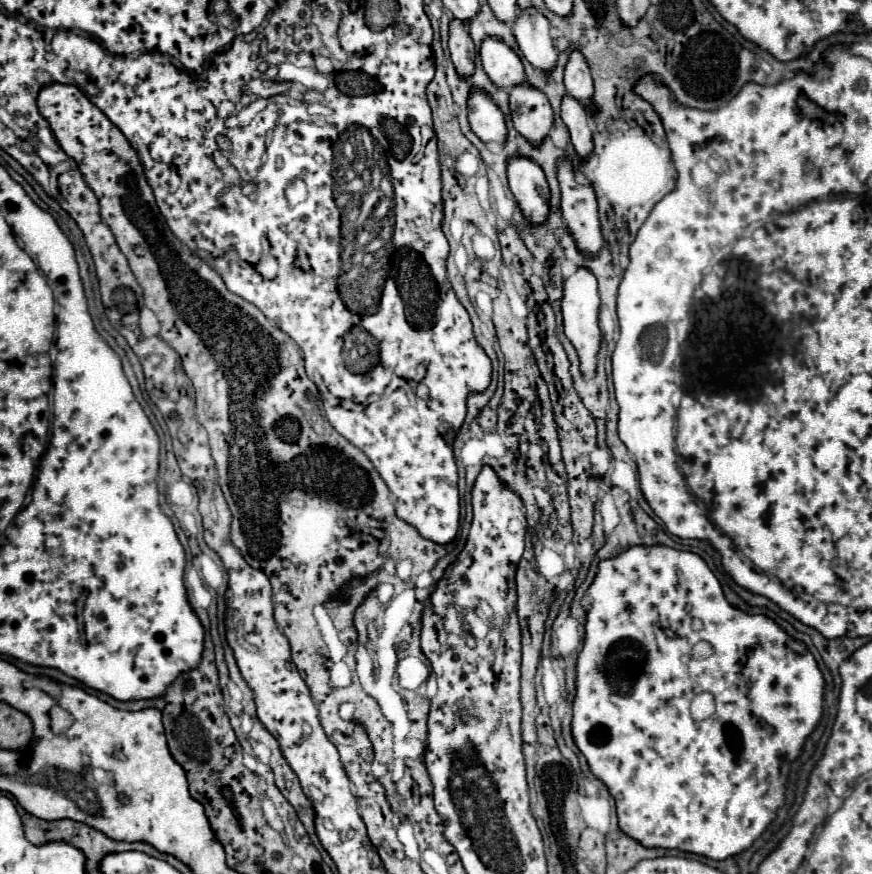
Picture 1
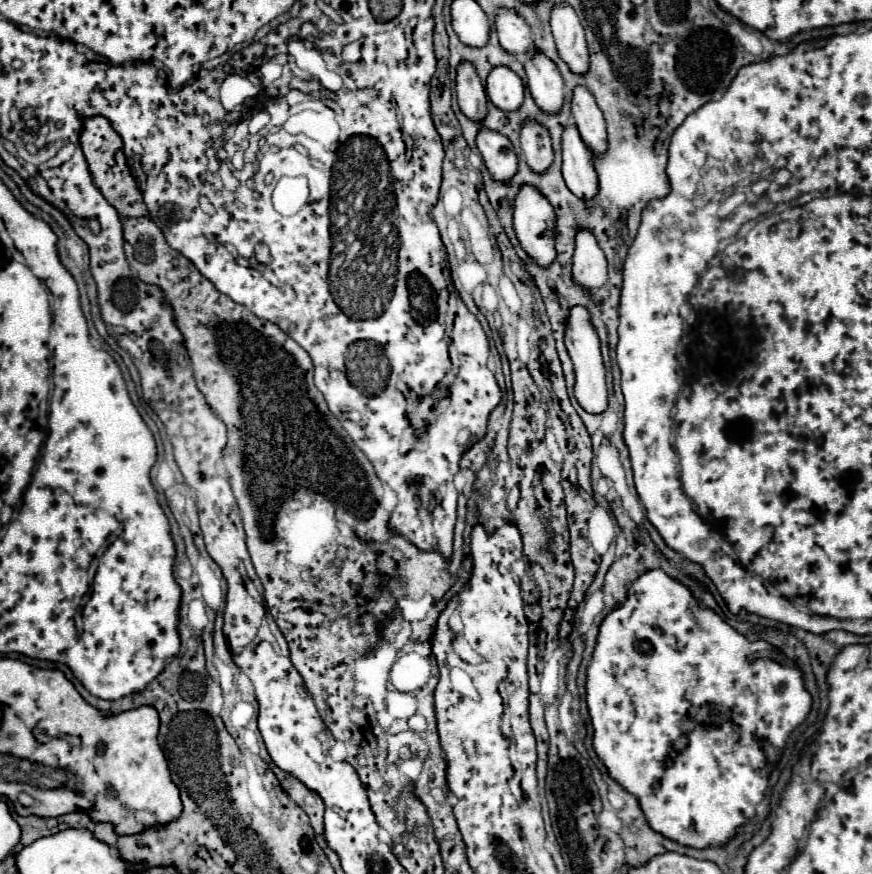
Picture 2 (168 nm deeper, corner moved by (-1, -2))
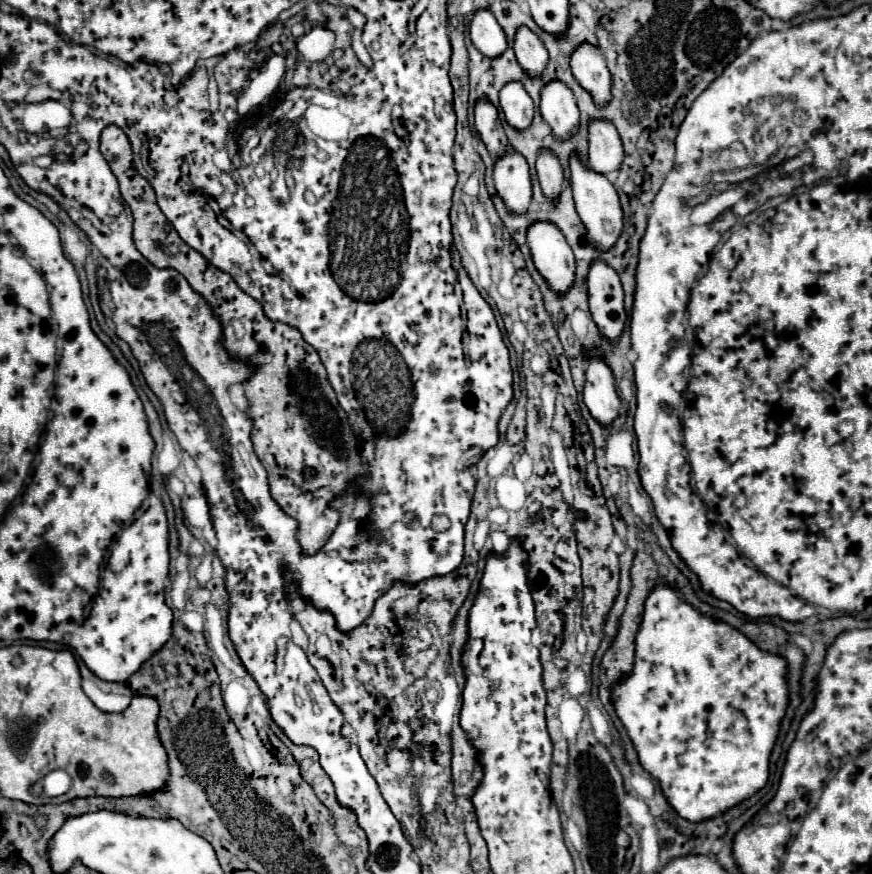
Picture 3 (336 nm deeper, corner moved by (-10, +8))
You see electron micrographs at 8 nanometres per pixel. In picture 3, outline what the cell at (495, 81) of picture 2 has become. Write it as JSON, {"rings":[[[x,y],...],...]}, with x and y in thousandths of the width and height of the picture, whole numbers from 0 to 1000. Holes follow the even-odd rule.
{"rings":[[[584,94],[581,98],[577,98],[572,114],[575,114],[575,128],[586,146],[604,149],[604,144],[609,144],[611,114],[595,94]]]}

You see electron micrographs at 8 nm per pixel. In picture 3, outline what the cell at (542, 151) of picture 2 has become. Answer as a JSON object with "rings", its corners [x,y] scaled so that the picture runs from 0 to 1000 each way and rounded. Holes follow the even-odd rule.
{"rings":[[[623,174],[616,181],[616,201],[623,222],[632,229],[632,233],[641,231],[641,222],[648,213],[648,201],[643,195],[643,188],[634,174]]]}

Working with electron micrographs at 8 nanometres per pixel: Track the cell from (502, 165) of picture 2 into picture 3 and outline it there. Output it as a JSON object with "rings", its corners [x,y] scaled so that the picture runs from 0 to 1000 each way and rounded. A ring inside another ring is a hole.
{"rings":[[[584,174],[568,185],[570,224],[586,245],[602,245],[609,233],[609,204],[602,181]]]}

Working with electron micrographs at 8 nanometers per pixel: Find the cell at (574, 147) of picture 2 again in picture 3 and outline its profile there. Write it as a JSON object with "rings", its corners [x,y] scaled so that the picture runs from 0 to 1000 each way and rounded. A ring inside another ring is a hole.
{"rings":[[[655,178],[655,204],[653,204],[653,208],[657,215],[659,240],[673,261],[673,277],[678,277],[678,281],[682,281],[682,286],[687,286],[687,288],[701,286],[701,281],[708,277],[708,272],[714,263],[714,240],[710,233],[708,217],[696,206],[696,201],[675,195],[671,188],[664,185],[662,178]]]}

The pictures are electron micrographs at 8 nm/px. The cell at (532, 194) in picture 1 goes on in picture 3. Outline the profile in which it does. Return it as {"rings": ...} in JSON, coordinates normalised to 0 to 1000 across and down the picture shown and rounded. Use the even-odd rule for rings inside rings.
{"rings":[[[614,254],[604,263],[604,277],[611,302],[632,332],[639,336],[655,332],[655,323],[659,323],[659,295],[646,268],[630,254]]]}

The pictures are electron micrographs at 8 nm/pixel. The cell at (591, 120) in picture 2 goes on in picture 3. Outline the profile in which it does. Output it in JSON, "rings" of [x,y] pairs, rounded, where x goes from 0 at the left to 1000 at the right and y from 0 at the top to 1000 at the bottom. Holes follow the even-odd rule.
{"rings":[[[680,137],[675,144],[675,192],[696,199],[710,195],[714,167],[708,146],[698,137]]]}

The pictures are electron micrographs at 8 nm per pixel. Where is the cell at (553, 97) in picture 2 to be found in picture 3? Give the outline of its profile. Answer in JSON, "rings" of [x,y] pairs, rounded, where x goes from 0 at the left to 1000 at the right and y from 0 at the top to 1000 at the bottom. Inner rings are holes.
{"rings":[[[630,94],[620,108],[620,133],[639,160],[653,160],[664,146],[664,124],[646,94]]]}

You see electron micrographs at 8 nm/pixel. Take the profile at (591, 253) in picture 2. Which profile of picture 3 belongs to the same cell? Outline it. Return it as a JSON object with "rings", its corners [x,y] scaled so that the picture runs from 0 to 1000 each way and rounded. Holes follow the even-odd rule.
{"rings":[[[682,300],[673,316],[673,332],[680,368],[698,391],[705,391],[712,387],[719,366],[714,352],[714,330],[708,311],[692,300]]]}

